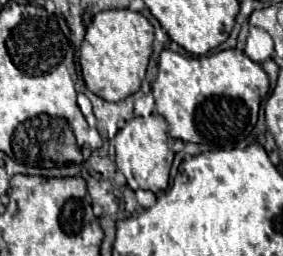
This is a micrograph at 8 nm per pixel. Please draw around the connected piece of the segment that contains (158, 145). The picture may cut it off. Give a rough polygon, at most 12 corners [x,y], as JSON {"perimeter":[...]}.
{"perimeter":[[135,116],[115,136],[131,190],[163,192],[175,153],[163,116]]}

